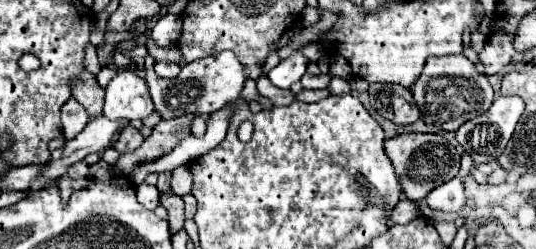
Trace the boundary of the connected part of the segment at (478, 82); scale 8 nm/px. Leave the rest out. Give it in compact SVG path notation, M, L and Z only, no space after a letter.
M463 53L427 57L421 77L411 87L413 101L421 111L421 119L427 125L435 125L441 131L455 131L459 125L485 113L493 103L493 87L485 73L481 73Z

